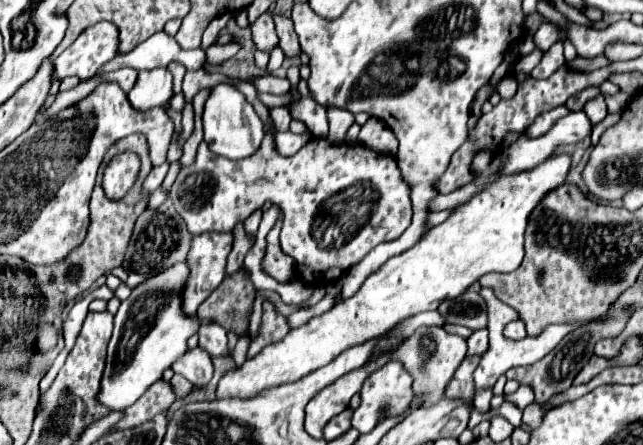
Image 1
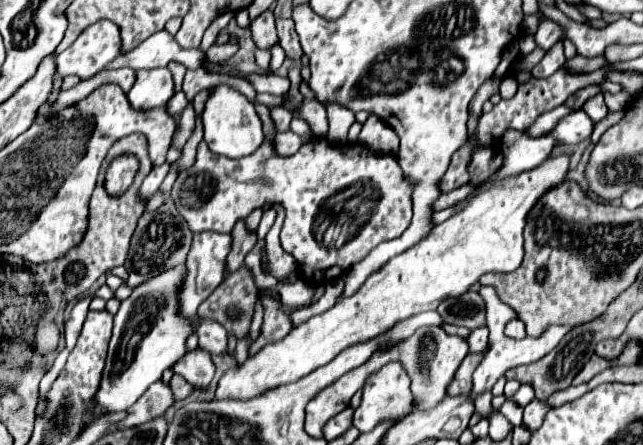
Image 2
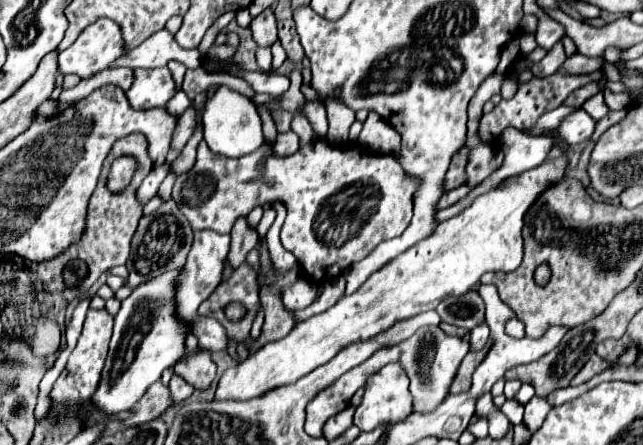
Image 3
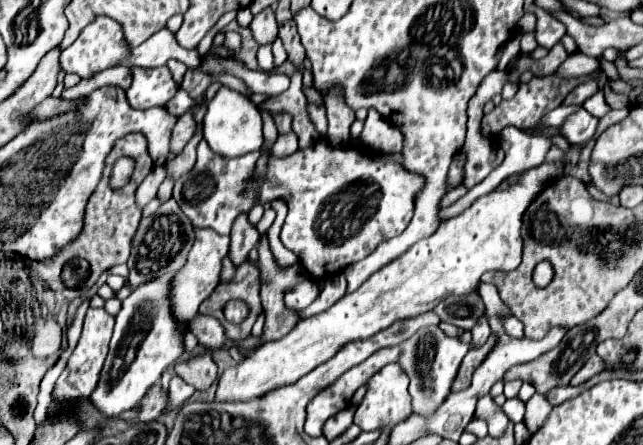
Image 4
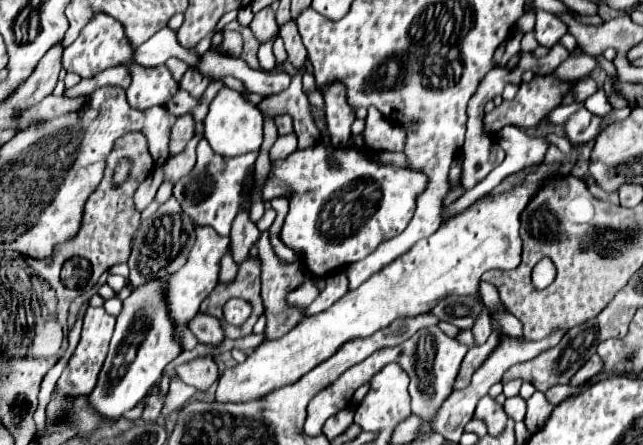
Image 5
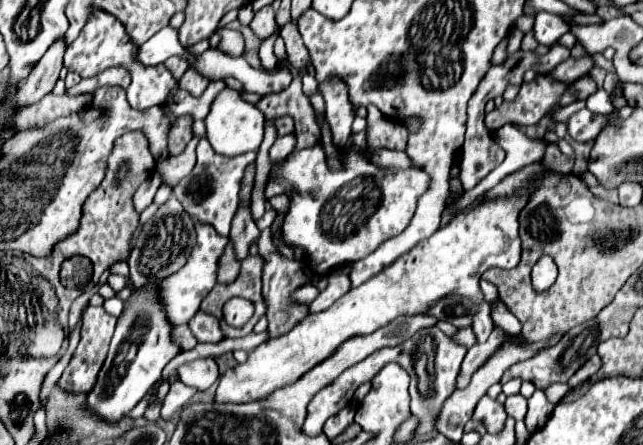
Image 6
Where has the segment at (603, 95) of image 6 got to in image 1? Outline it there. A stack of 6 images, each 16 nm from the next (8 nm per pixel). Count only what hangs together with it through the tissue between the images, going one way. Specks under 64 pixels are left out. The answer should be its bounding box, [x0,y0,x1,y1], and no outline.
[584,96,606,126]

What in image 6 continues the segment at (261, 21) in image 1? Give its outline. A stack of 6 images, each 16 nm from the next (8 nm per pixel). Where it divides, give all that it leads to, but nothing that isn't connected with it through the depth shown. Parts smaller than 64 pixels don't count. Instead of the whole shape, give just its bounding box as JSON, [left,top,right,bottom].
[250,6,278,40]

